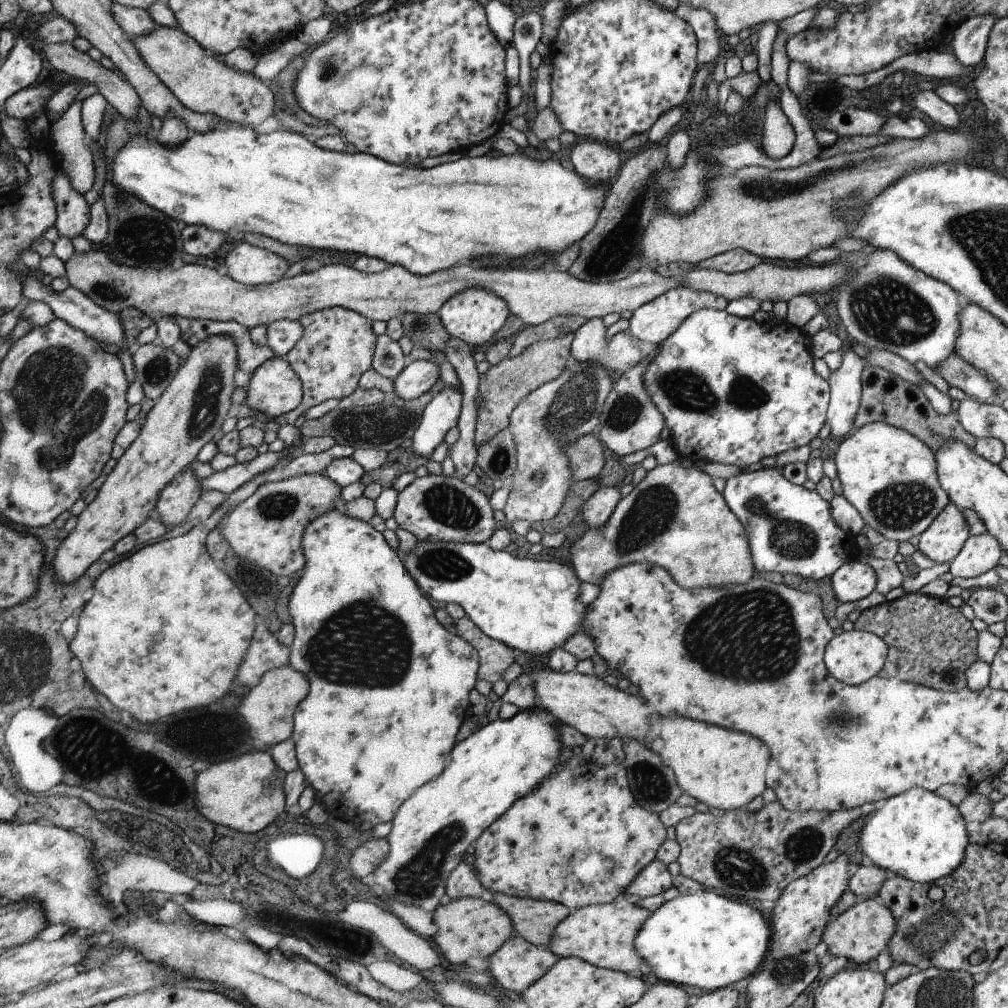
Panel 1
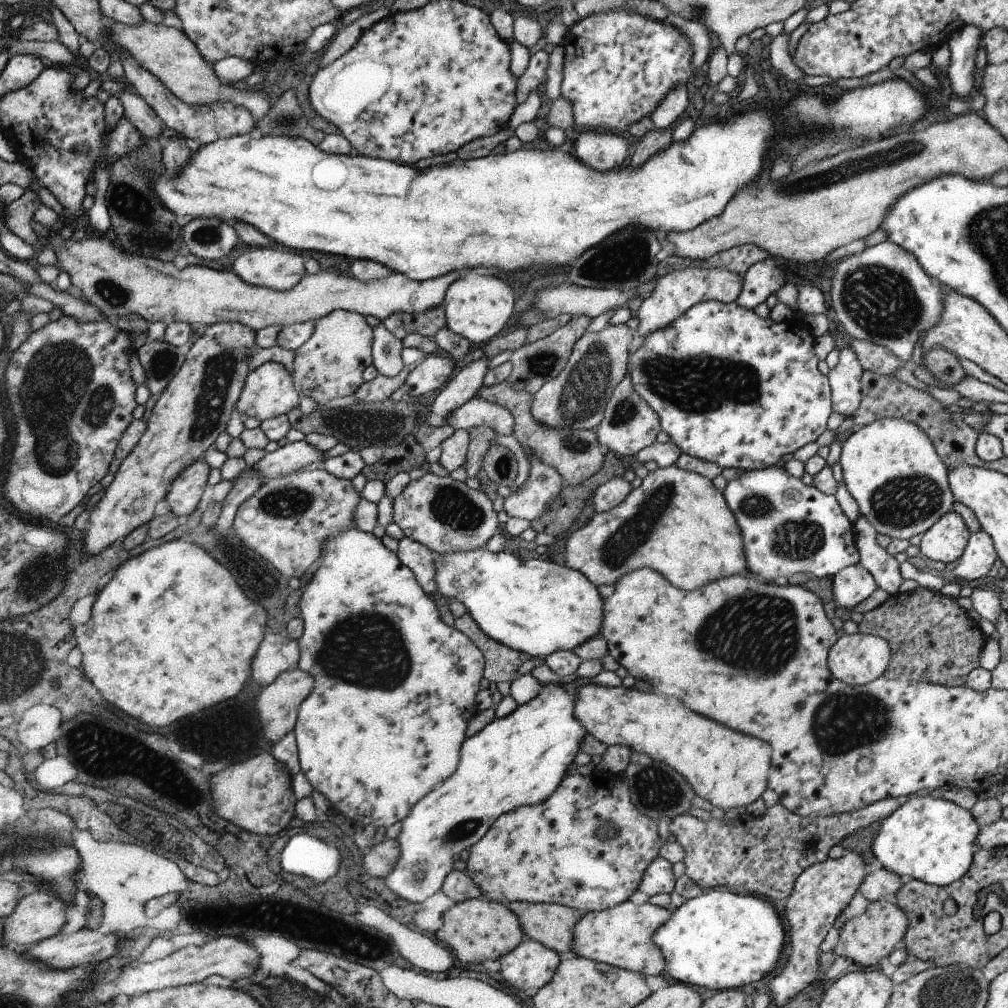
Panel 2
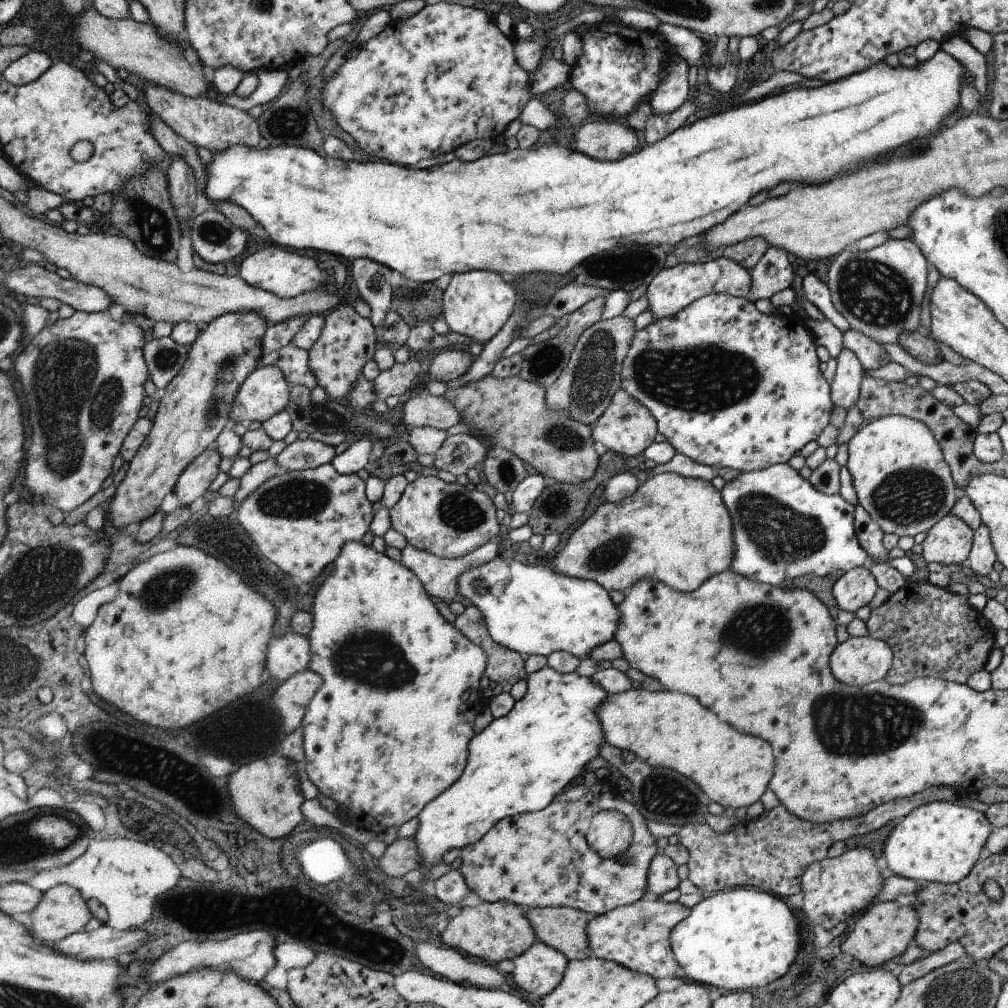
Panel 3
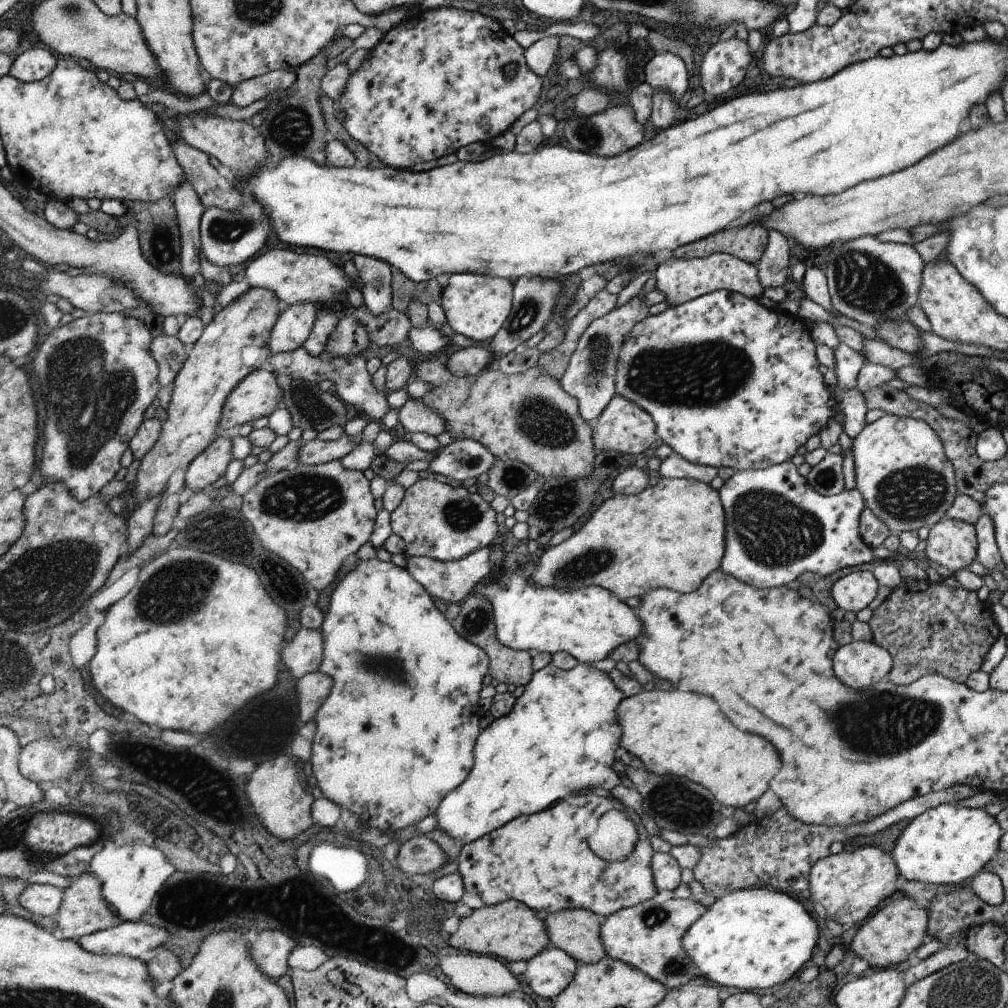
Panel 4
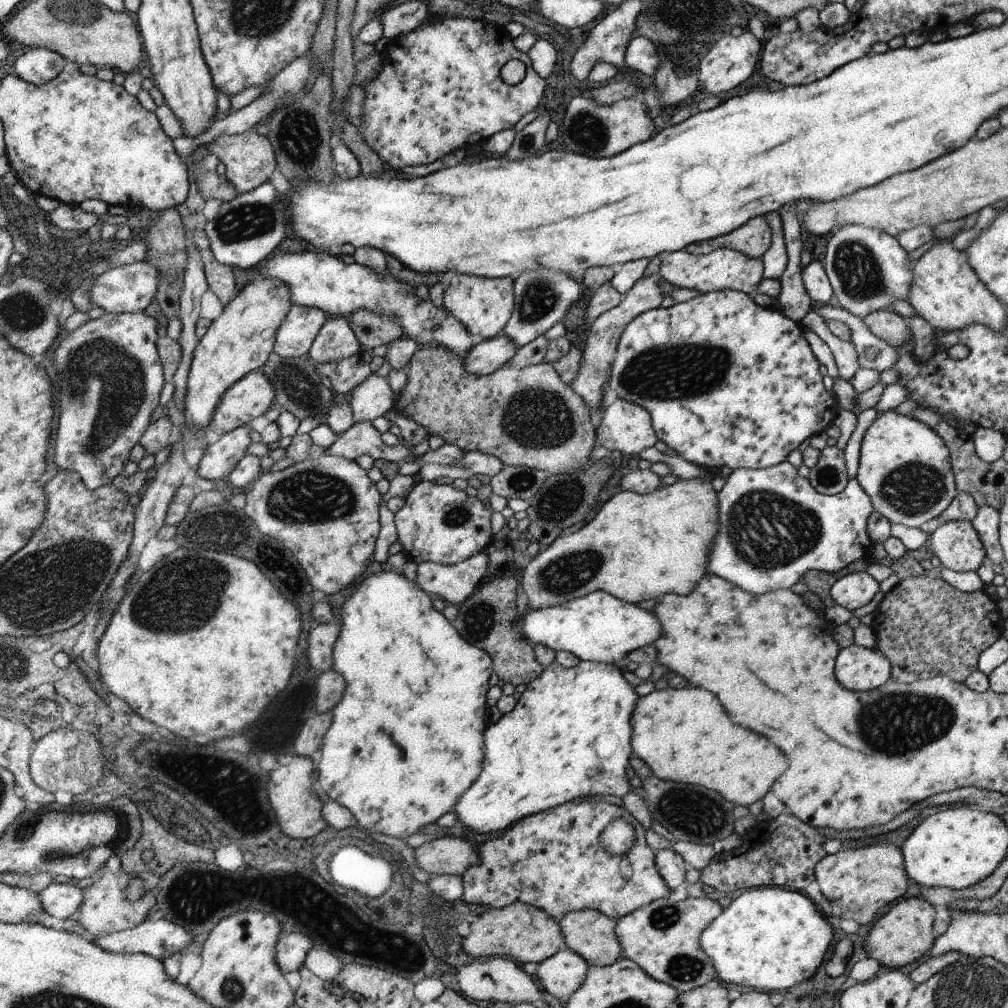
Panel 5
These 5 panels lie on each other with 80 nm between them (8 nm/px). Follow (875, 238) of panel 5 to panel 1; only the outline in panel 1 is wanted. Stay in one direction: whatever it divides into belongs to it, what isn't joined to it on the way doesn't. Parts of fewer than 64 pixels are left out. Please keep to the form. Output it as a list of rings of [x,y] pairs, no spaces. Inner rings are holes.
[[[874,250],[857,266],[858,274],[848,278],[834,297],[838,316],[854,341],[892,352],[910,364],[925,362],[934,372],[946,358],[957,354],[960,314],[967,301],[952,286],[902,262],[892,250]]]

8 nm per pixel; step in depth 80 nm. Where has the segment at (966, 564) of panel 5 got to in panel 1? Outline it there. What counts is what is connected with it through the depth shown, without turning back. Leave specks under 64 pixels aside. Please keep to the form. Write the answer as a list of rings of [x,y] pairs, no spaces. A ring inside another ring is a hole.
[[[948,502],[920,536],[918,549],[936,563],[950,563],[958,556],[969,536],[969,527],[962,510]]]

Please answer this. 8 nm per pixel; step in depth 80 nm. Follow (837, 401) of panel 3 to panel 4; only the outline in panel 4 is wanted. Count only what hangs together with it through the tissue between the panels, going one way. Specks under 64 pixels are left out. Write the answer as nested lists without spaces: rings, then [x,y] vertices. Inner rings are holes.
[[[838,344],[838,348],[834,350],[835,356],[835,371],[838,377],[838,384],[836,388],[840,391],[849,391],[852,389],[858,389],[858,374],[860,370],[865,366],[865,360],[854,352],[852,348],[848,348],[846,344]]]

